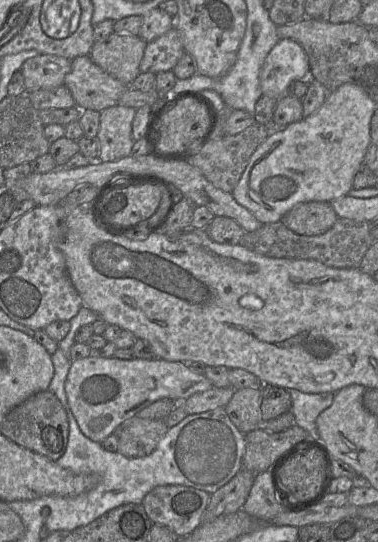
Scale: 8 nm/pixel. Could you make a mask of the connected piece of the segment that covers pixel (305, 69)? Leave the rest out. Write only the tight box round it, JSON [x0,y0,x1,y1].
[259,39,311,99]

